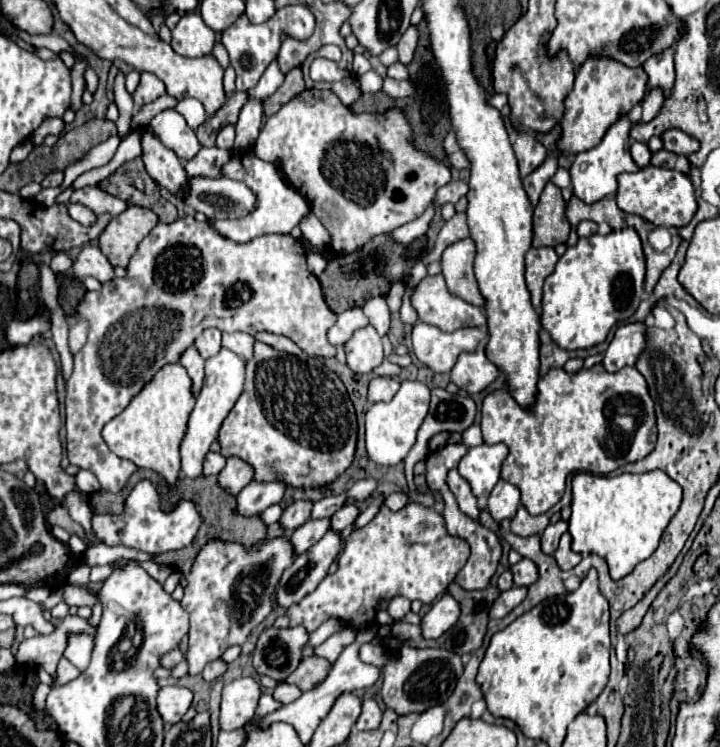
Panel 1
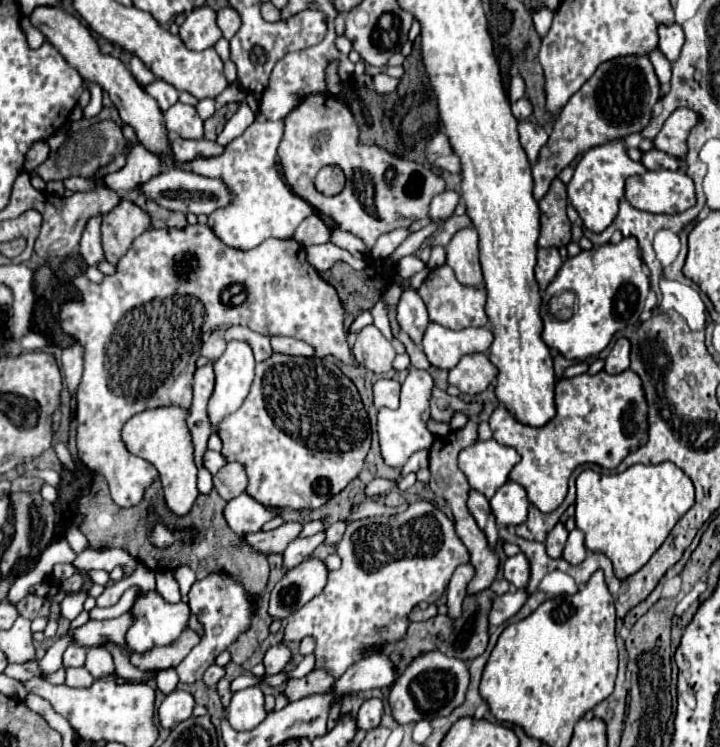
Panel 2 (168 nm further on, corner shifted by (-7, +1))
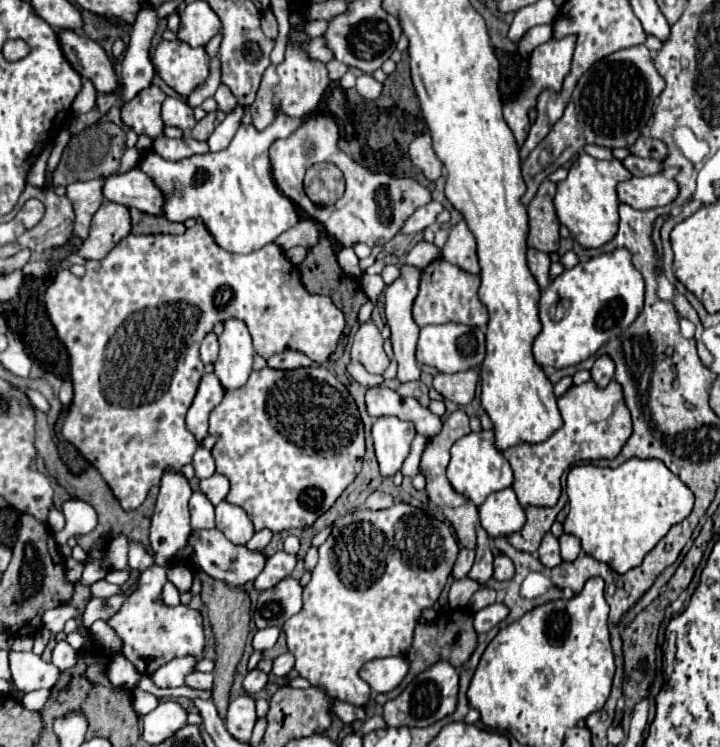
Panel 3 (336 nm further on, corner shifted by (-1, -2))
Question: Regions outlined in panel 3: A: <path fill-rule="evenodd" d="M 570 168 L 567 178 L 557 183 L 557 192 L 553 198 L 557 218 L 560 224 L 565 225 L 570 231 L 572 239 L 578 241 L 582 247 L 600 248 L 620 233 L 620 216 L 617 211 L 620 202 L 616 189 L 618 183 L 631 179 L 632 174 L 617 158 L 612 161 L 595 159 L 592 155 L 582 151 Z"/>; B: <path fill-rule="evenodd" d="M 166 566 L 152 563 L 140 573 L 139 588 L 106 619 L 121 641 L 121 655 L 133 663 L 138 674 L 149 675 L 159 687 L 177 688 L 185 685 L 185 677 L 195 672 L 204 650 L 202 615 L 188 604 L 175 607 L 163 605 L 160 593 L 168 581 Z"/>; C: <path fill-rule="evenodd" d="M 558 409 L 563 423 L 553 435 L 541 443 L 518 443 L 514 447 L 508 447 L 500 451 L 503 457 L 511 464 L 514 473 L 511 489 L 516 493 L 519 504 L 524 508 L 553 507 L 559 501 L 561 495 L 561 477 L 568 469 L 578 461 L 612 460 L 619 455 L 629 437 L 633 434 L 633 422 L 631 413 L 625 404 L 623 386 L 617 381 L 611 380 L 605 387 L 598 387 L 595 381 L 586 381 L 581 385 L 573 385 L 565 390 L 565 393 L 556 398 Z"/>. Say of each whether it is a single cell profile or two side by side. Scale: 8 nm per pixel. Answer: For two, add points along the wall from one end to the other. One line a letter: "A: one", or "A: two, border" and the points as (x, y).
A: one
B: two, border (201, 656), (194, 654), (176, 656), (163, 666), (160, 666), (150, 676)
C: one

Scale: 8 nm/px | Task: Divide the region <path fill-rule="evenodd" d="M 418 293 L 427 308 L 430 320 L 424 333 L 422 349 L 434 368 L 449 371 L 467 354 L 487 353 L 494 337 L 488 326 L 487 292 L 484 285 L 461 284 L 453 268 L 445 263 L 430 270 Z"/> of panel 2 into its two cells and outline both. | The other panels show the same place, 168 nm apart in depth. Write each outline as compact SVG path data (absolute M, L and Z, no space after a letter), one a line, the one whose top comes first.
M447 263L430 270L418 289L418 293L427 308L430 322L441 324L450 330L488 326L487 292L484 285L466 286L466 284L461 284L456 278L455 271Z
M429 321L422 349L434 368L449 371L467 354L487 353L493 340L489 326L450 330Z

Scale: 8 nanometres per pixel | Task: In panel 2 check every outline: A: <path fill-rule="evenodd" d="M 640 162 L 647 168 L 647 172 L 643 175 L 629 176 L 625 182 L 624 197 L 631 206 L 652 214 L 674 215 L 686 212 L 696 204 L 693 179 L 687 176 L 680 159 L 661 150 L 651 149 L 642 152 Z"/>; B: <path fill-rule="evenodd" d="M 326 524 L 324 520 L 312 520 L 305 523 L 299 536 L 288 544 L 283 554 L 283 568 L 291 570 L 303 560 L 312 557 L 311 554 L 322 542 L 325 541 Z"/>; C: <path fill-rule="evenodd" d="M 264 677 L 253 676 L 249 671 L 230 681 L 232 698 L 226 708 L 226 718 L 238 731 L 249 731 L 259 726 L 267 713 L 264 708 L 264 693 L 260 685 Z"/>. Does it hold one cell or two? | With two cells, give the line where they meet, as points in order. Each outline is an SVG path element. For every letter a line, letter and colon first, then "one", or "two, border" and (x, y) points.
A: two, border (681, 168), (664, 169), (647, 171)
B: two, border (324, 531), (321, 530), (310, 536), (297, 537)
C: two, border (259, 685), (250, 685), (232, 694)

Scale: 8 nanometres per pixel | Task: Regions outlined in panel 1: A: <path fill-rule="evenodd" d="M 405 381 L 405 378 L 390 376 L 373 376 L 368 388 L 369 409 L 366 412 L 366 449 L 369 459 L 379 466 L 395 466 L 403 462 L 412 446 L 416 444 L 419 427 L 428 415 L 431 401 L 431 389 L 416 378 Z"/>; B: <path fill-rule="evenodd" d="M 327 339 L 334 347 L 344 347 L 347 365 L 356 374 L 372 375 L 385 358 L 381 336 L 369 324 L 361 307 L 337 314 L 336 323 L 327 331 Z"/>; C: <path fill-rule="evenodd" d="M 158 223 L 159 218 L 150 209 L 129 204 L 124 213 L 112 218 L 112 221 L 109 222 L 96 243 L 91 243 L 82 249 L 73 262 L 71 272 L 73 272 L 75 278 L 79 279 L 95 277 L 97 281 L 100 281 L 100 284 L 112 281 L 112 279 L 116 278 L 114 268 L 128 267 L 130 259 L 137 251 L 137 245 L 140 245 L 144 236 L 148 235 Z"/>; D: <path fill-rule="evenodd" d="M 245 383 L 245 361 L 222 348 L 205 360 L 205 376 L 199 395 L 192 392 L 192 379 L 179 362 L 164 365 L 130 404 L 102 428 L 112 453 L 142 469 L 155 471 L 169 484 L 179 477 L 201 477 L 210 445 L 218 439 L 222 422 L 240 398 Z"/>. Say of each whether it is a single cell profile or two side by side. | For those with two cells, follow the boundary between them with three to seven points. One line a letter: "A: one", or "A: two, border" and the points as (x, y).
A: two, border (401, 379), (399, 387), (389, 400), (377, 401), (369, 406)
B: two, border (368, 323), (366, 326), (358, 328), (343, 346)
C: two, border (95, 244), (104, 255), (114, 267)
D: two, border (197, 396), (189, 412), (185, 430), (179, 442), (181, 474)

